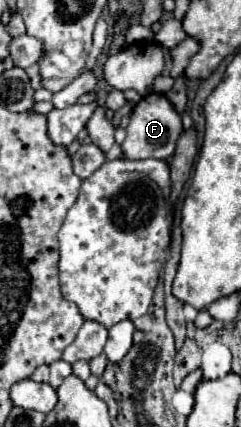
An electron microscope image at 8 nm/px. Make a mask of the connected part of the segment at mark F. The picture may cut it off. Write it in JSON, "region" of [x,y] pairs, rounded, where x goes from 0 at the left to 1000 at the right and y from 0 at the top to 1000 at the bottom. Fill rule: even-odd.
{"region":[[[610,220],[585,230],[585,239],[552,253],[544,286],[527,295],[527,323],[502,337],[510,361],[535,375],[593,375],[593,370],[701,370],[726,351],[726,333],[751,319],[751,272],[726,262],[718,244],[693,234],[685,220]]]}

